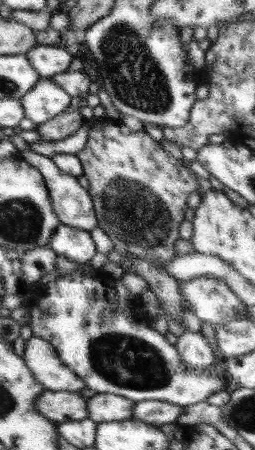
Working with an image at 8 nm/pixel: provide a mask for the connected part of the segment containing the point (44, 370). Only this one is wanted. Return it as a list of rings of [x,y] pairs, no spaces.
[[[31,337],[26,340],[23,358],[45,390],[79,392],[86,388],[85,379],[62,361],[56,347],[46,339]]]

